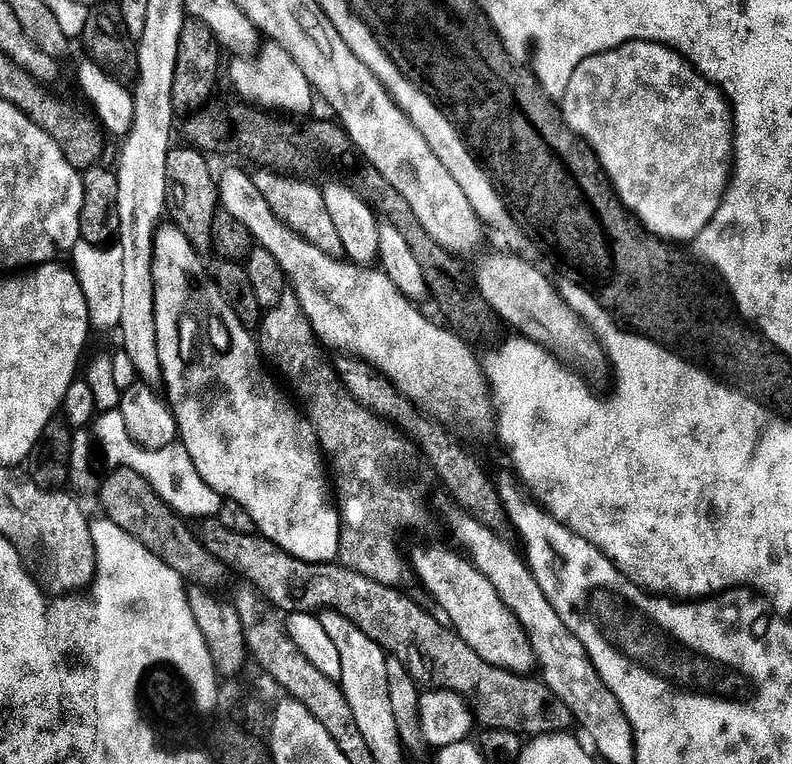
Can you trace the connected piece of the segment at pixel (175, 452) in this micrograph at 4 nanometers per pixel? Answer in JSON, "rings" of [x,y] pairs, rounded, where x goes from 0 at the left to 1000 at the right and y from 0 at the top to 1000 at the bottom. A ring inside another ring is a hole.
{"rings":[[[150,537],[140,539],[126,539],[119,551],[121,560],[121,576],[126,580],[126,586],[131,590],[134,601],[141,606],[143,614],[163,613],[169,615],[184,631],[192,634],[192,639],[207,656],[216,662],[227,675],[253,683],[277,677],[284,651],[277,649],[271,641],[250,620],[250,610],[240,599],[231,581],[223,579],[210,584],[206,592],[196,592],[188,586],[182,586],[172,581],[159,563],[159,555]]]}

